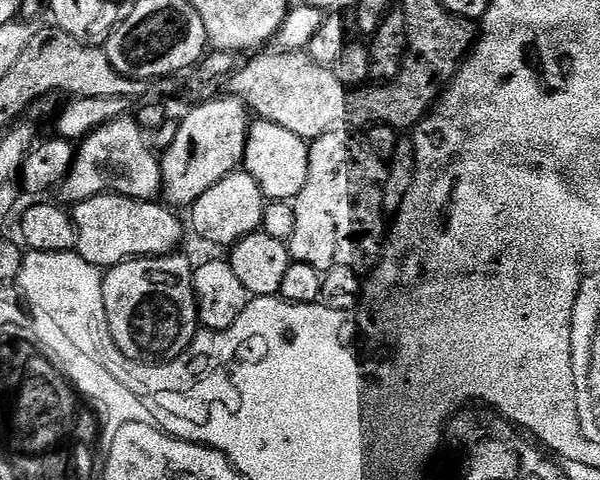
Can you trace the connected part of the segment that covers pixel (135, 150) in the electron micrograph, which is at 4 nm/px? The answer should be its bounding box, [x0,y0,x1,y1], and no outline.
[60,116,162,204]

